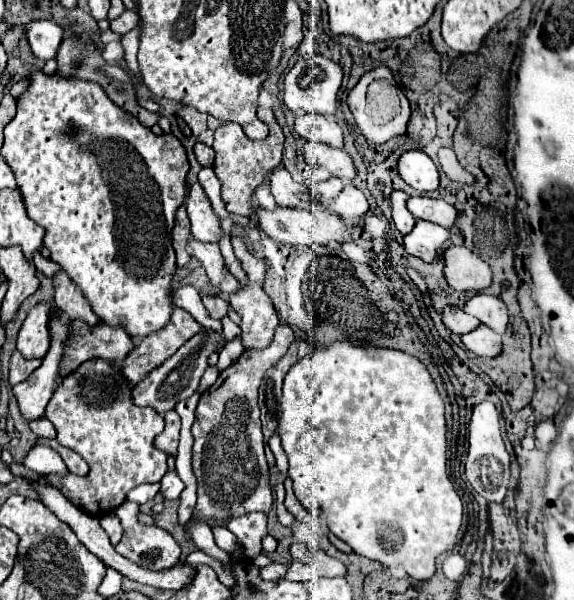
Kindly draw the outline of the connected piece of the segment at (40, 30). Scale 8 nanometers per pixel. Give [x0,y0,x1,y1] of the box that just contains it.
[26,19,64,61]

